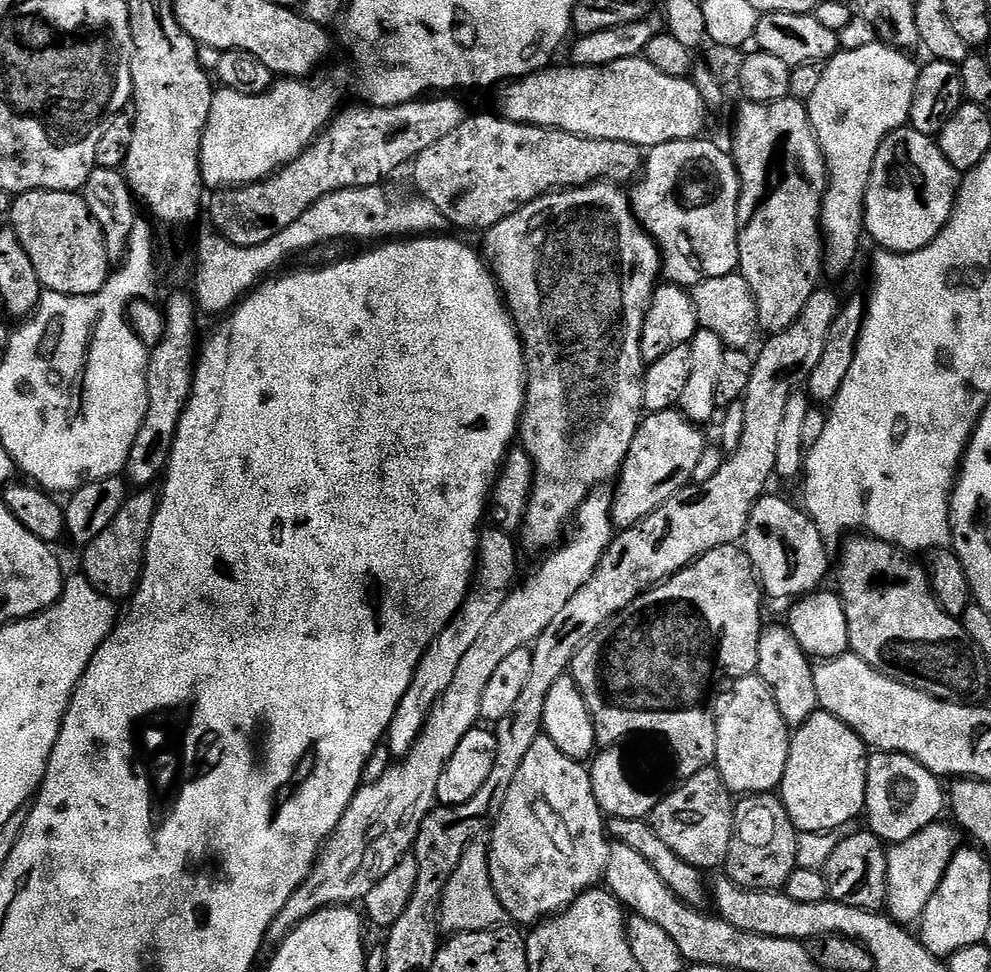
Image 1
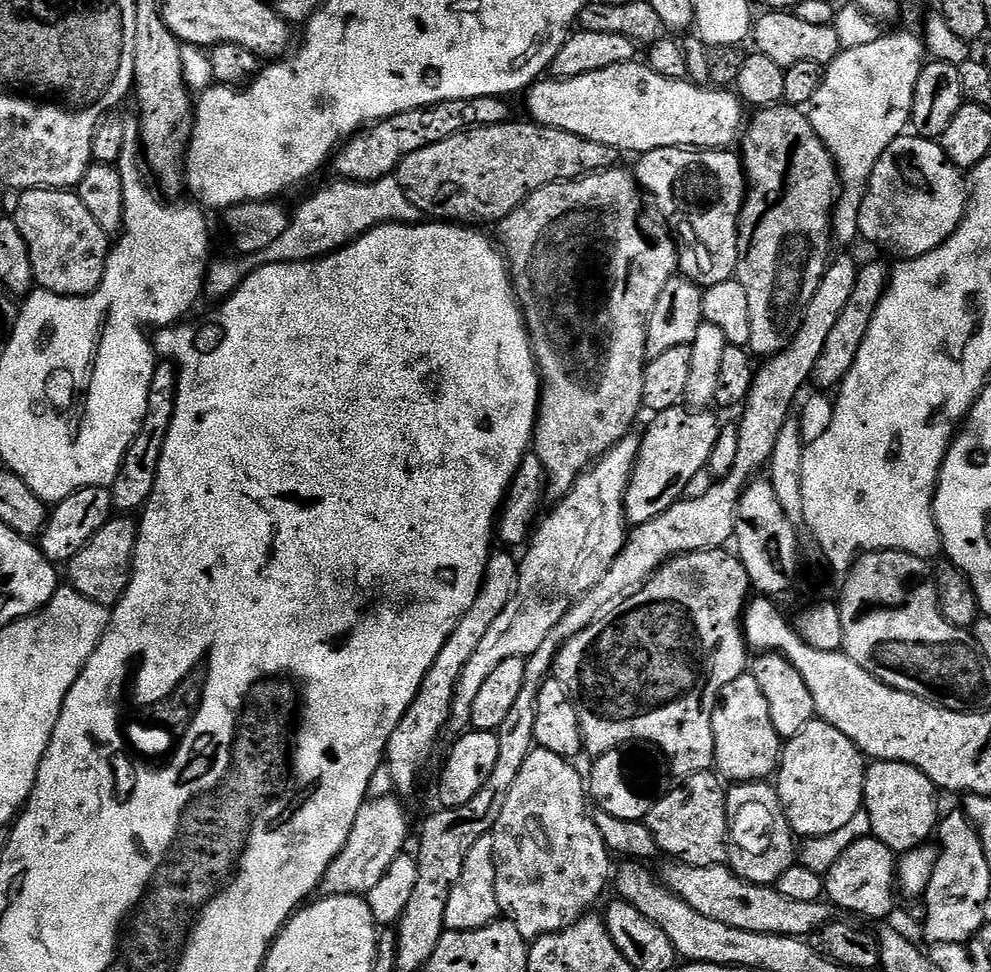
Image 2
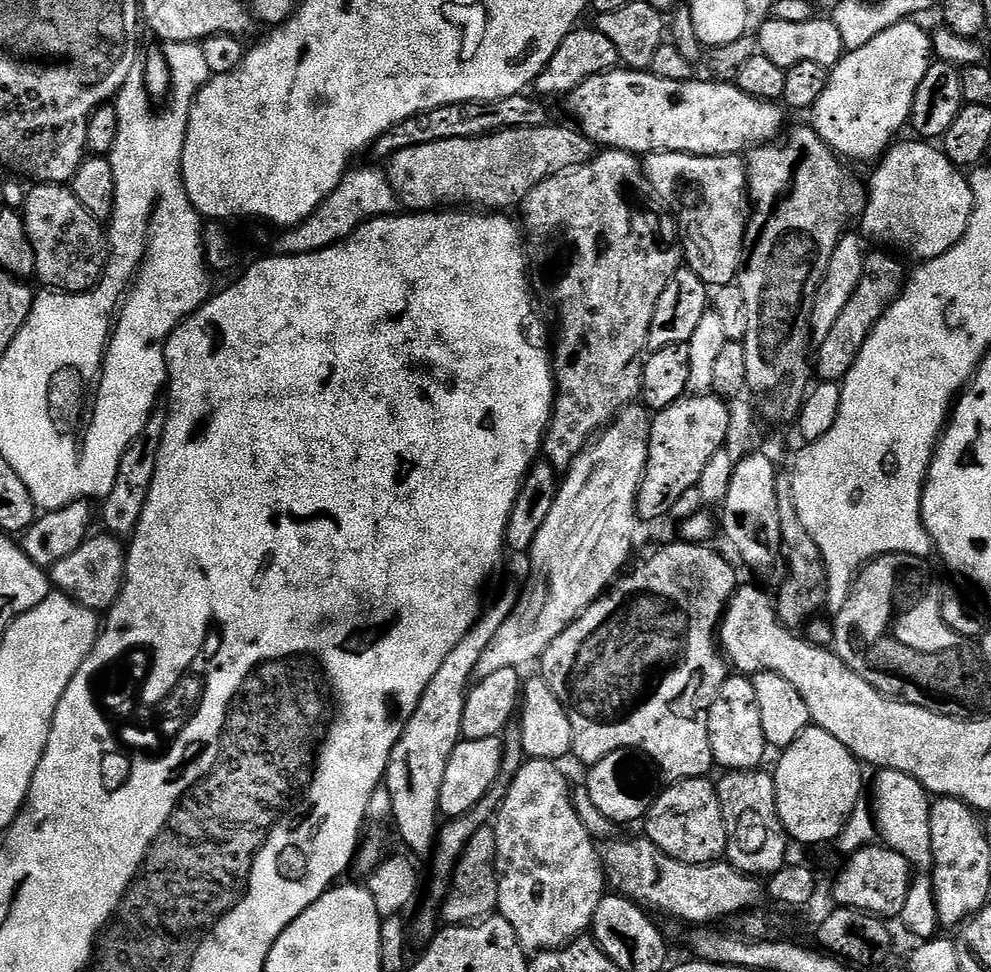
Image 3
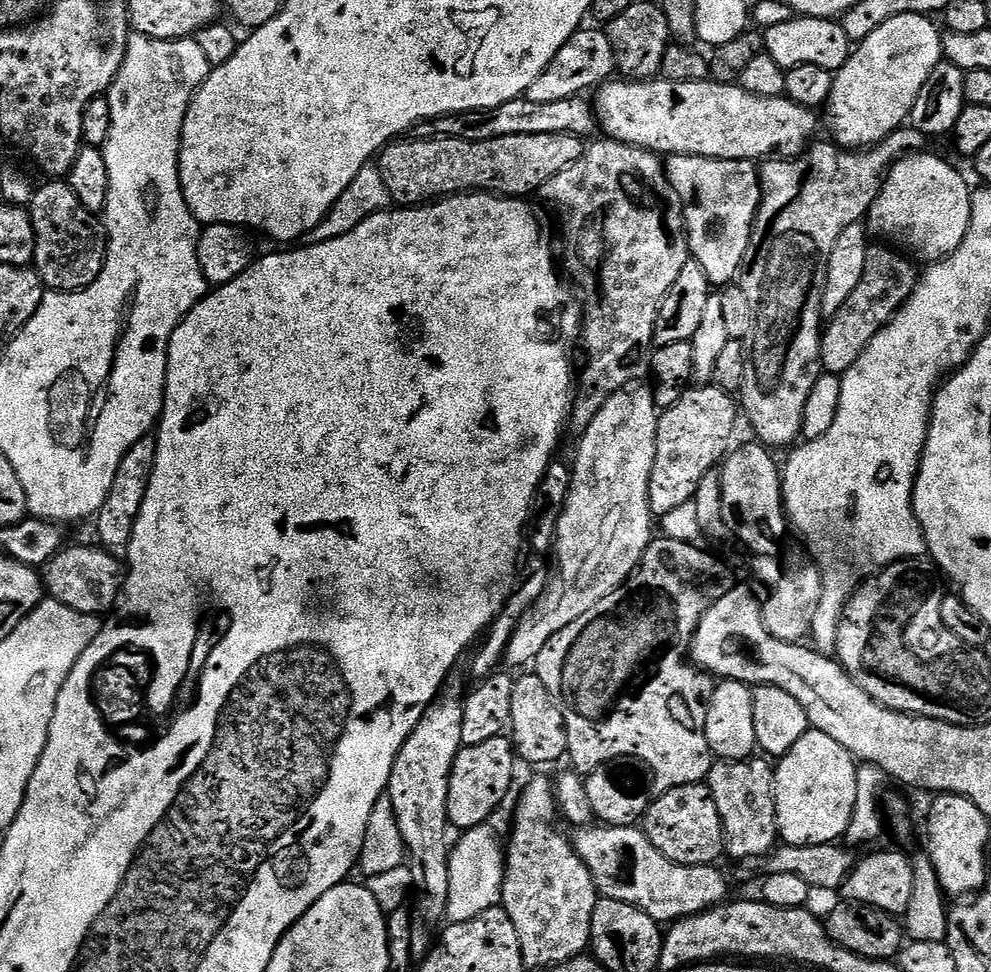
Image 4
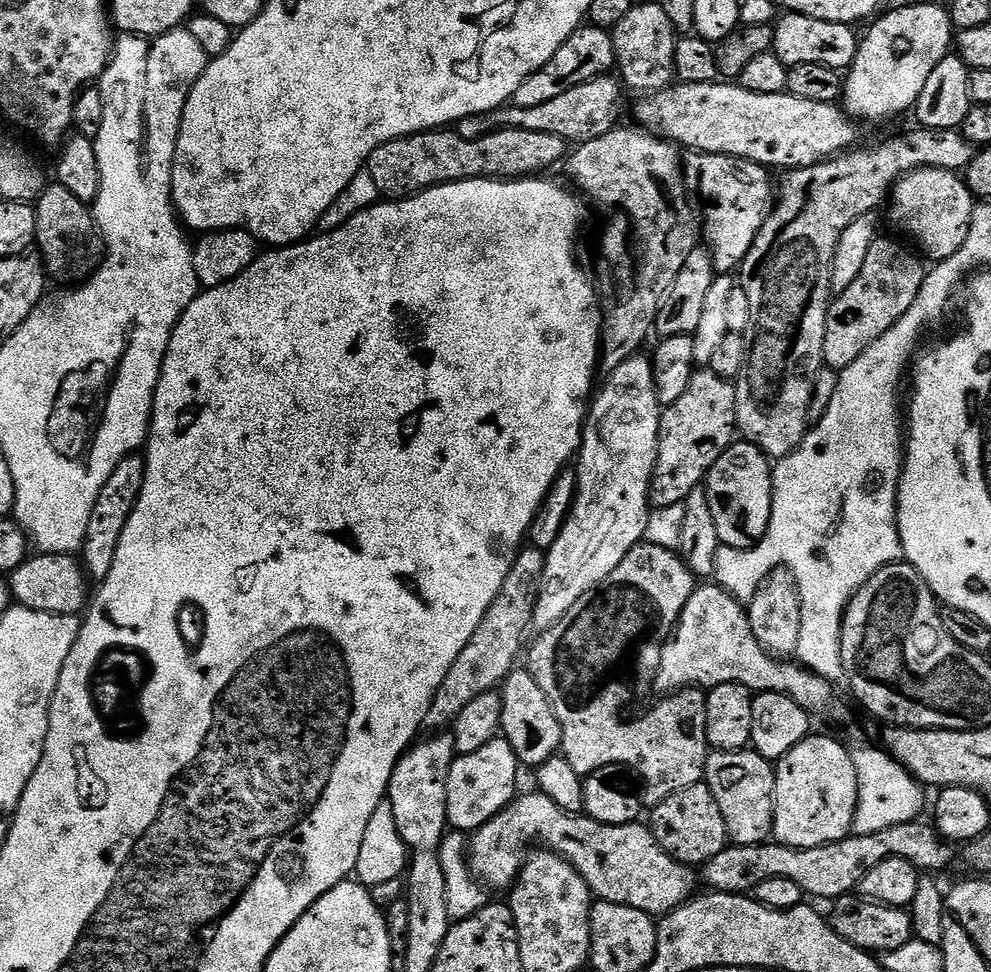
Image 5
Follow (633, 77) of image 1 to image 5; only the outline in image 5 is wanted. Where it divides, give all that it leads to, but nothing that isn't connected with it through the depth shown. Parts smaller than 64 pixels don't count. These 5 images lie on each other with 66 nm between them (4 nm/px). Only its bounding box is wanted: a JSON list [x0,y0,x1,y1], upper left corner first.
[635,82,857,170]

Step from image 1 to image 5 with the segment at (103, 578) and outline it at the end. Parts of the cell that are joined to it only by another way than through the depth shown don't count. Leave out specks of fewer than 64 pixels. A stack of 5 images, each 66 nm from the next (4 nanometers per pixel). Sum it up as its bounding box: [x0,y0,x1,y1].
[10,554,90,616]

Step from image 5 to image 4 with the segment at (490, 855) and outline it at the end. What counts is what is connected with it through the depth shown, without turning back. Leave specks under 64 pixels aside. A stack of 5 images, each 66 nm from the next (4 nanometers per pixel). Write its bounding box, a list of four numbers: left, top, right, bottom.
[575,826,729,926]

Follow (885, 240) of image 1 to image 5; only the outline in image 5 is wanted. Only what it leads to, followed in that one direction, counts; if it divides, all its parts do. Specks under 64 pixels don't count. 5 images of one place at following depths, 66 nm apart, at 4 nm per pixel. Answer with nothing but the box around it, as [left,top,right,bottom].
[887,167,973,262]

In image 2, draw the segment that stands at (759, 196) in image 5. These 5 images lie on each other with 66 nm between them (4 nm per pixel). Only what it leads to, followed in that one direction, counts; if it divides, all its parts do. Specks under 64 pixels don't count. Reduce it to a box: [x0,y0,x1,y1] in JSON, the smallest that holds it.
[634,148,746,290]

